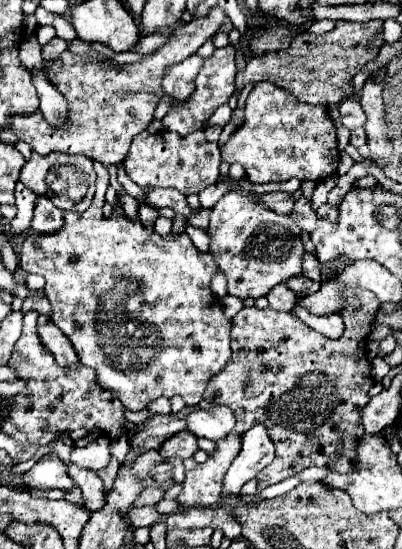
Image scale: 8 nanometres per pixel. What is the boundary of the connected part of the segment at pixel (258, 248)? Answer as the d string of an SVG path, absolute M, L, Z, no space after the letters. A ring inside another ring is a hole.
M232 188L210 212L208 232L212 236L210 252L220 260L220 270L228 280L228 294L246 298L266 296L276 284L302 274L302 256L306 254L300 240L300 226L292 216L276 214L258 202L256 194Z

